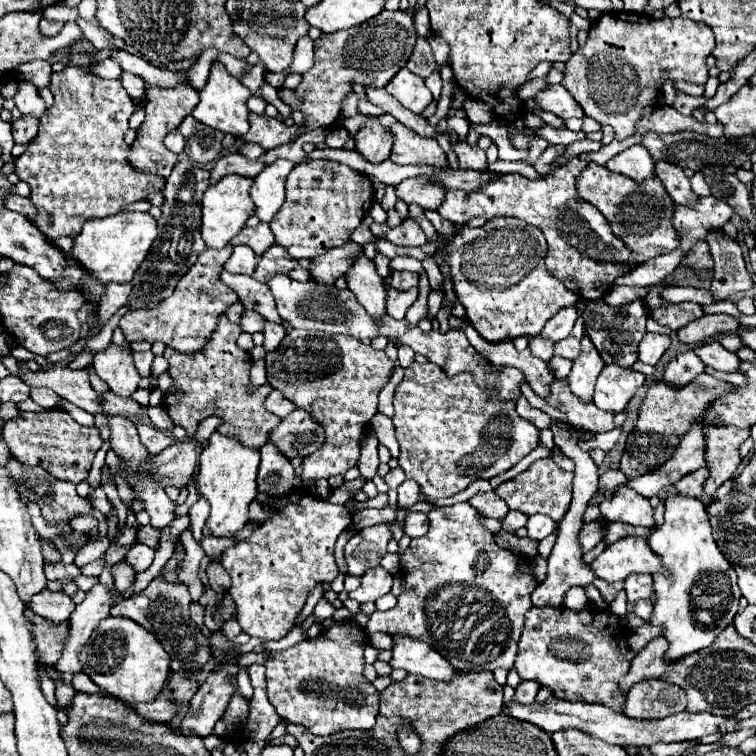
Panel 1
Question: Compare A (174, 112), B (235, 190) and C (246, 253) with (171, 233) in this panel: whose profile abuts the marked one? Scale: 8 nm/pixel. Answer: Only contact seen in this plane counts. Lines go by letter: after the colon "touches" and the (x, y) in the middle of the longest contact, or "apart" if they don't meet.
A: touches (172, 168)
B: touches (201, 217)
C: apart

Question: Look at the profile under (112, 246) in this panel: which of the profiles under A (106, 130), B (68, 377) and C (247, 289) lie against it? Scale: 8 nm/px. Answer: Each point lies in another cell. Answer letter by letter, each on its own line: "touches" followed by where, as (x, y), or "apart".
A: touches (95, 218)
B: apart
C: apart

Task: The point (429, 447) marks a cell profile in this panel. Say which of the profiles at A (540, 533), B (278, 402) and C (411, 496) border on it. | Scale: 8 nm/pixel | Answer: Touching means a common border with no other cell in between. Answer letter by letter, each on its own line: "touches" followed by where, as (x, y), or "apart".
A: apart
B: apart
C: touches (415, 481)

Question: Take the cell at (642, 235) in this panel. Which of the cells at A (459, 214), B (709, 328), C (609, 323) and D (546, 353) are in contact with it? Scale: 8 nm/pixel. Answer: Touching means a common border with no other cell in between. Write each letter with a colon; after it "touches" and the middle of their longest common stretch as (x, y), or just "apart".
A: touches (604, 218)
B: apart
C: apart
D: apart

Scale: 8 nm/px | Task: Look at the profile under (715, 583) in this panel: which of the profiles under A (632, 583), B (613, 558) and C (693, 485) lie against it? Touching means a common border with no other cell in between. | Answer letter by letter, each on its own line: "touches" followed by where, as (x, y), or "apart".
A: touches (652, 586)
B: touches (656, 556)
C: touches (687, 496)

